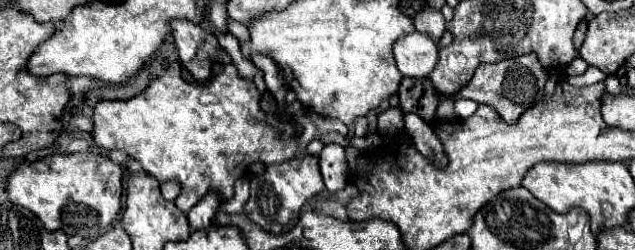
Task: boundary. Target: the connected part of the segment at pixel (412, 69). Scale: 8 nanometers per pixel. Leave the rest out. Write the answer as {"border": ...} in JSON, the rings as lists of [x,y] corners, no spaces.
{"border":[[[414,32],[394,44],[394,58],[402,76],[424,78],[438,62],[438,44],[426,34]]]}

